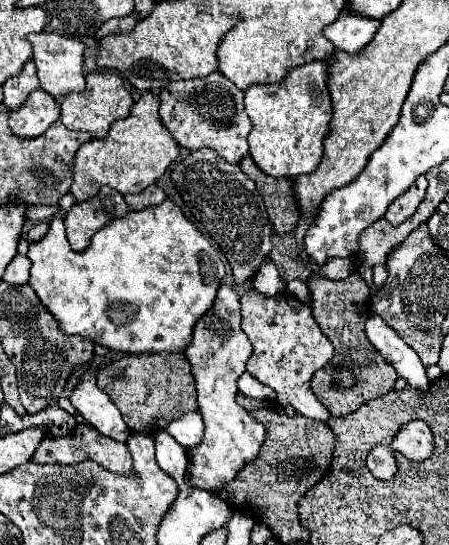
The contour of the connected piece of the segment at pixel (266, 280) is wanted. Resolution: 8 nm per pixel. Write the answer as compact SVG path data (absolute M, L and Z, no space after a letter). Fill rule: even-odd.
M269 259L267 265L261 265L261 269L257 271L257 277L251 279L251 285L255 289L259 289L259 293L263 293L263 295L269 297L269 295L277 295L281 289L285 289L287 281L279 275L277 267Z

